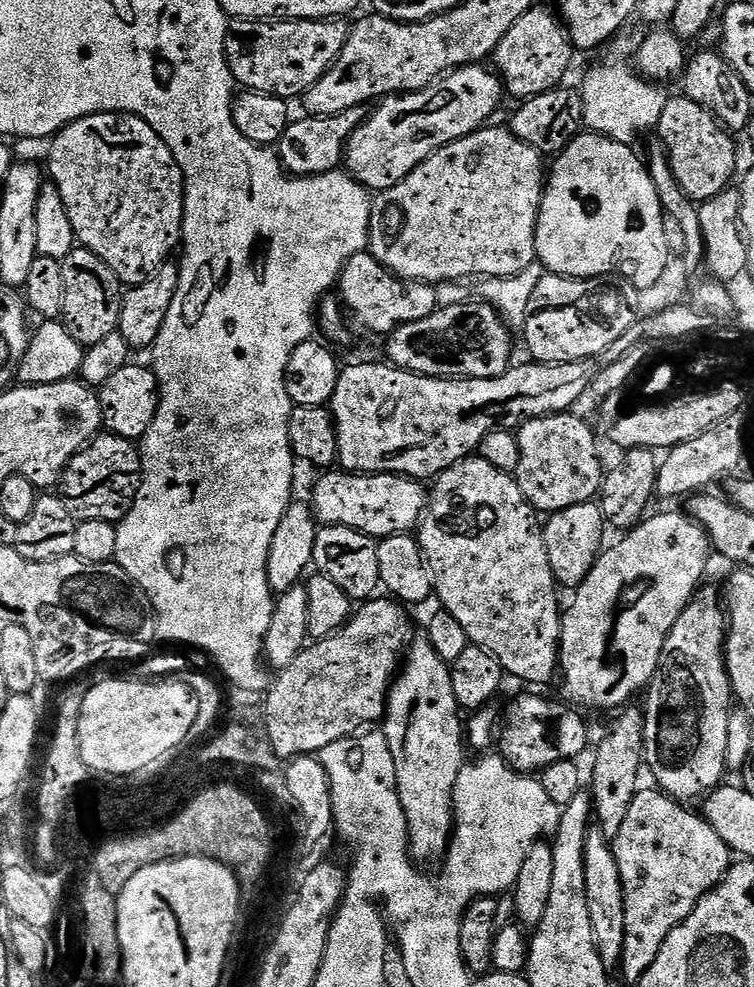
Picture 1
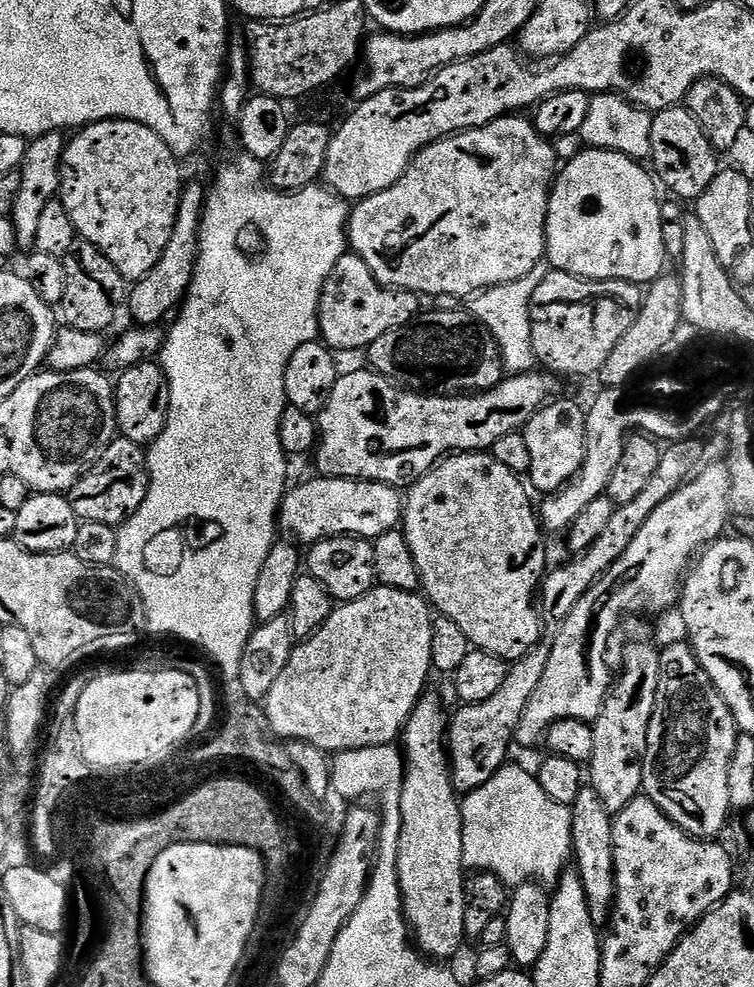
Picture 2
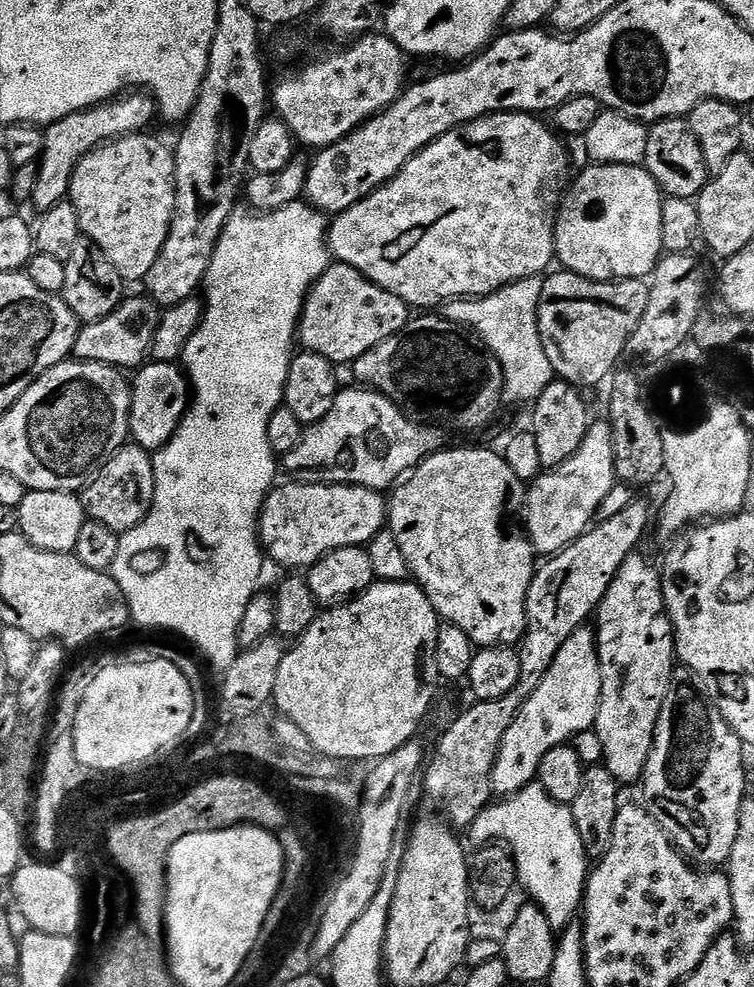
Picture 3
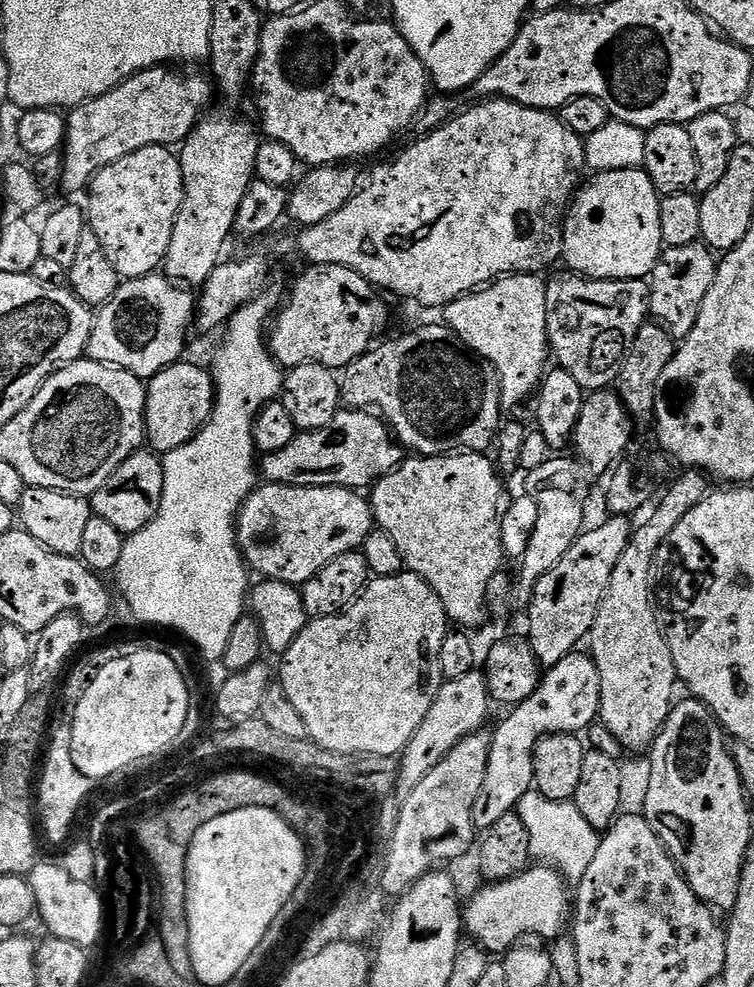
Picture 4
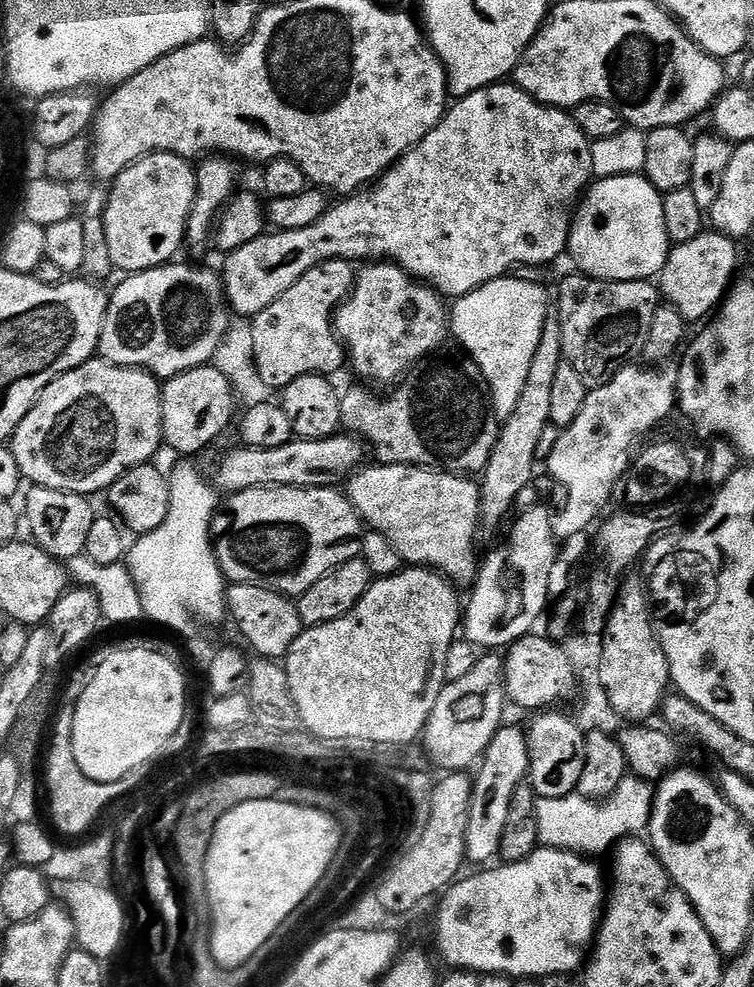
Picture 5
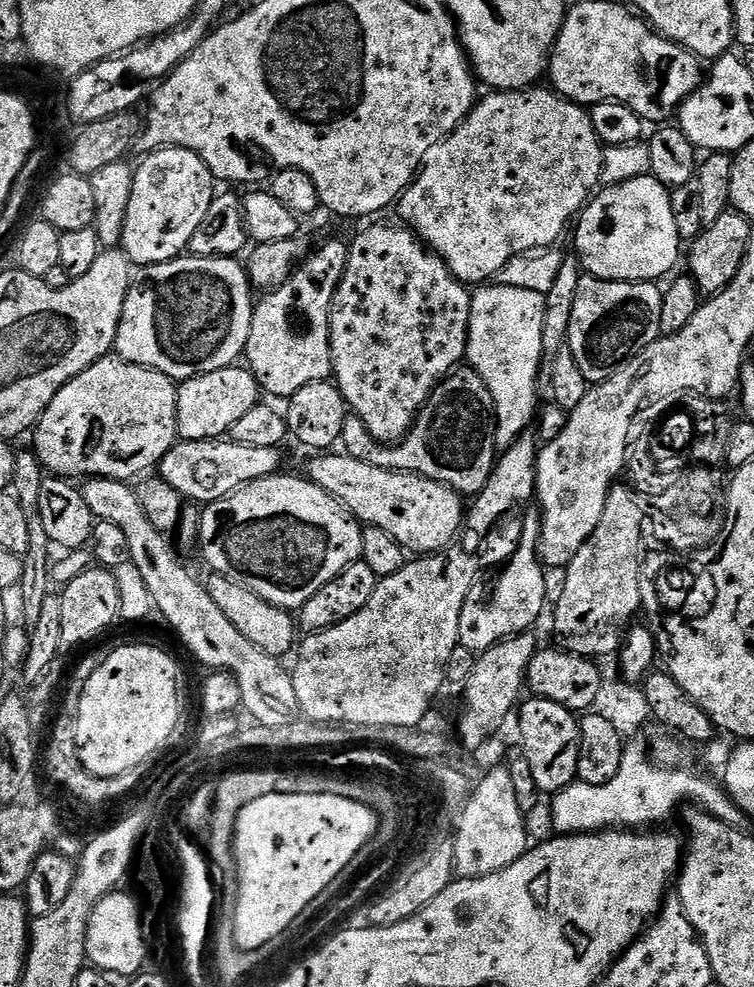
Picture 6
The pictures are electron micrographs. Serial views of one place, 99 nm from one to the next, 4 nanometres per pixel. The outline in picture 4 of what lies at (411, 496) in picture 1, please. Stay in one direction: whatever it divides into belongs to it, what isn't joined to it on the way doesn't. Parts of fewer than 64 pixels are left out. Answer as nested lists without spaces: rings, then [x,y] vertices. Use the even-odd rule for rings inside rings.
[[[261,483],[249,496],[238,517],[238,543],[244,563],[261,577],[303,586],[322,566],[347,552],[355,552],[374,530],[371,503],[350,488],[299,488],[293,484]]]

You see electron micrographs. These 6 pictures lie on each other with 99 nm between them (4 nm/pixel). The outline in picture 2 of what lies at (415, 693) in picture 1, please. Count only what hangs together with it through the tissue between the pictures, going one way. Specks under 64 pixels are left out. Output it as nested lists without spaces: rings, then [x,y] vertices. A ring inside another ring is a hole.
[[[428,690],[414,706],[402,733],[406,771],[400,789],[400,901],[404,904],[404,918],[408,921],[415,947],[436,962],[448,962],[459,950],[460,943],[466,940],[463,928],[466,909],[464,815],[460,813],[462,800],[452,783],[452,765],[445,744],[449,723],[449,717],[444,717],[443,702]]]

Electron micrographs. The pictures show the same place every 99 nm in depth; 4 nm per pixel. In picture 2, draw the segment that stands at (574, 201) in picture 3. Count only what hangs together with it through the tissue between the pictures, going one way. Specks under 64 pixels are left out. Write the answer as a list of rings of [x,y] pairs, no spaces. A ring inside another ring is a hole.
[[[589,147],[583,151],[559,169],[552,186],[544,247],[547,263],[555,271],[580,276],[583,280],[625,280],[637,286],[651,285],[665,271],[666,263],[660,217],[662,200],[656,197],[657,181],[643,163],[631,160],[626,154]]]

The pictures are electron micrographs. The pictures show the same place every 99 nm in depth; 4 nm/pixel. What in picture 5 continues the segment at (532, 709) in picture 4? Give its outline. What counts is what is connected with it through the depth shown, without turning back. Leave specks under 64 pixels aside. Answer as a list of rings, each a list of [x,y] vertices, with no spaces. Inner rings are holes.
[[[502,726],[494,734],[490,746],[479,761],[480,773],[474,776],[472,800],[468,803],[465,850],[467,859],[471,862],[473,860],[476,866],[484,866],[497,859],[511,795],[528,775],[528,747],[525,744],[525,729],[508,727]]]

